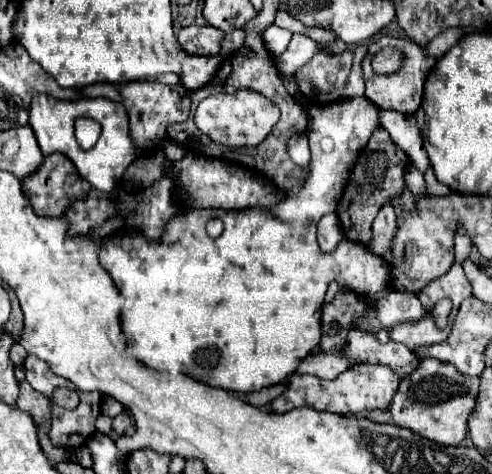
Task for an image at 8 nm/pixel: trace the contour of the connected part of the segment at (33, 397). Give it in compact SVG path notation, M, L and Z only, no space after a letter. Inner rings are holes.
M28 381L20 383L20 395L16 401L18 409L26 411L28 415L32 415L32 419L36 421L36 425L40 429L50 429L50 419L52 419L52 409L50 409L50 399L38 391L34 391L30 387Z

